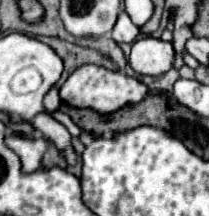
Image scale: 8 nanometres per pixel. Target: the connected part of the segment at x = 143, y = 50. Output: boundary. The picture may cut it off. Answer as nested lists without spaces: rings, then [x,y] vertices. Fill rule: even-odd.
[[[142,37],[134,41],[128,63],[140,75],[162,75],[174,67],[174,47],[162,39]]]

